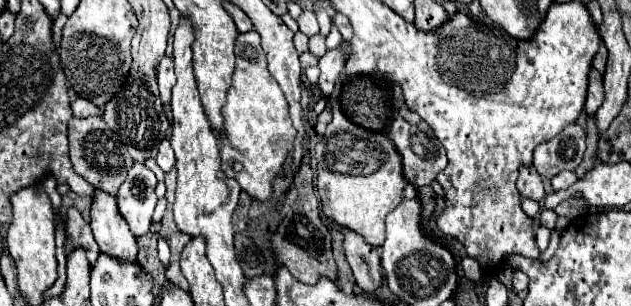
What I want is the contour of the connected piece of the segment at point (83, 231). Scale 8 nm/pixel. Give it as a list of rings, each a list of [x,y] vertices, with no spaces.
[[[69,209],[69,213],[67,213],[67,235],[69,235],[69,241],[65,243],[65,251],[71,253],[75,247],[83,247],[87,251],[89,263],[93,265],[101,251],[91,235],[91,227],[83,221],[83,217],[79,215],[77,209]]]

